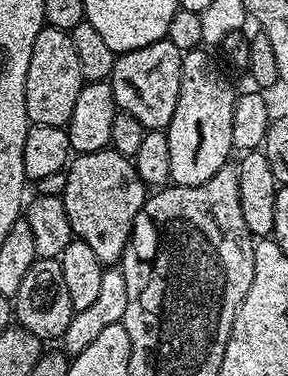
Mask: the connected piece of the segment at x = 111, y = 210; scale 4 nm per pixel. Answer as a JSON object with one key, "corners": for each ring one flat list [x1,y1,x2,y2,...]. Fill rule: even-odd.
{"corners":[[107,147,97,152,73,155,66,173,62,199,73,237,86,242,106,266,119,265,132,233,134,218,138,210,144,208,146,199,146,186,142,178,138,178,135,163]]}

